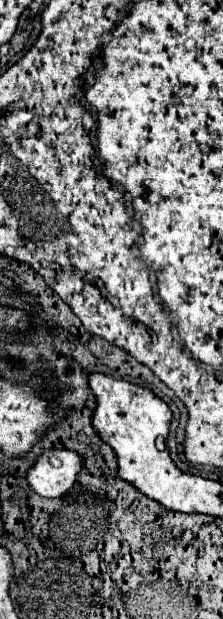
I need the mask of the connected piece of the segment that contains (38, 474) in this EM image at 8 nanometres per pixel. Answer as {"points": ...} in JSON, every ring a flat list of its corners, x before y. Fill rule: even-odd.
{"points":[[43,449,27,471,29,487,41,497,61,497,77,481,81,455,67,449]]}

